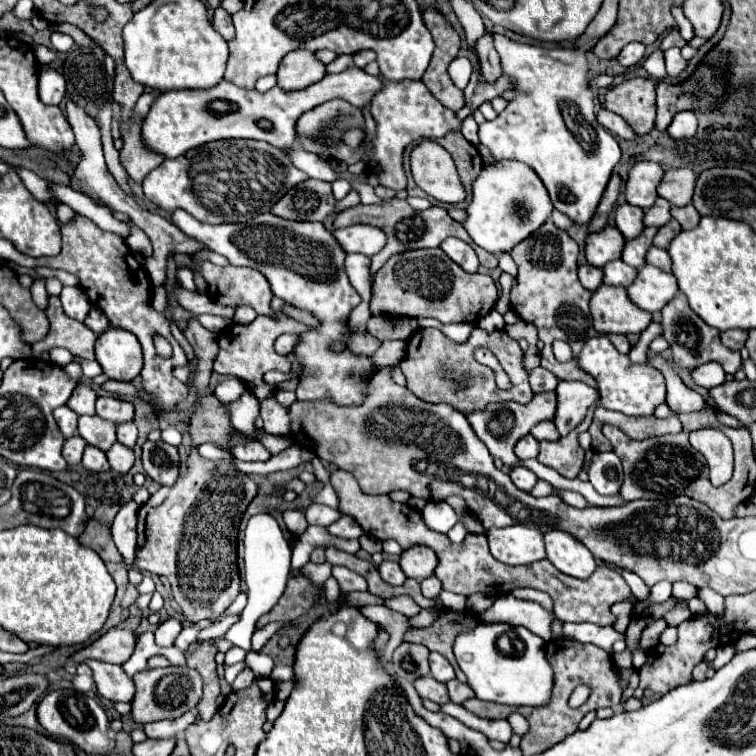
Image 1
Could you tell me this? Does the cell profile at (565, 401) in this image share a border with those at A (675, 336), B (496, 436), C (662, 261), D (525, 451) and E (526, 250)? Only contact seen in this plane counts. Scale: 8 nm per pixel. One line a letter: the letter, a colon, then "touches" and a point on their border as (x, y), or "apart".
A: apart
B: touches (556, 405)
C: apart
D: apart
E: touches (580, 381)

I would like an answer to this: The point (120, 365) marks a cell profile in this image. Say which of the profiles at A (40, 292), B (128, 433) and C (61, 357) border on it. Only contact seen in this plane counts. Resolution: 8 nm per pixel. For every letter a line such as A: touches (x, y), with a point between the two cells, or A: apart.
A: apart
B: apart
C: apart

